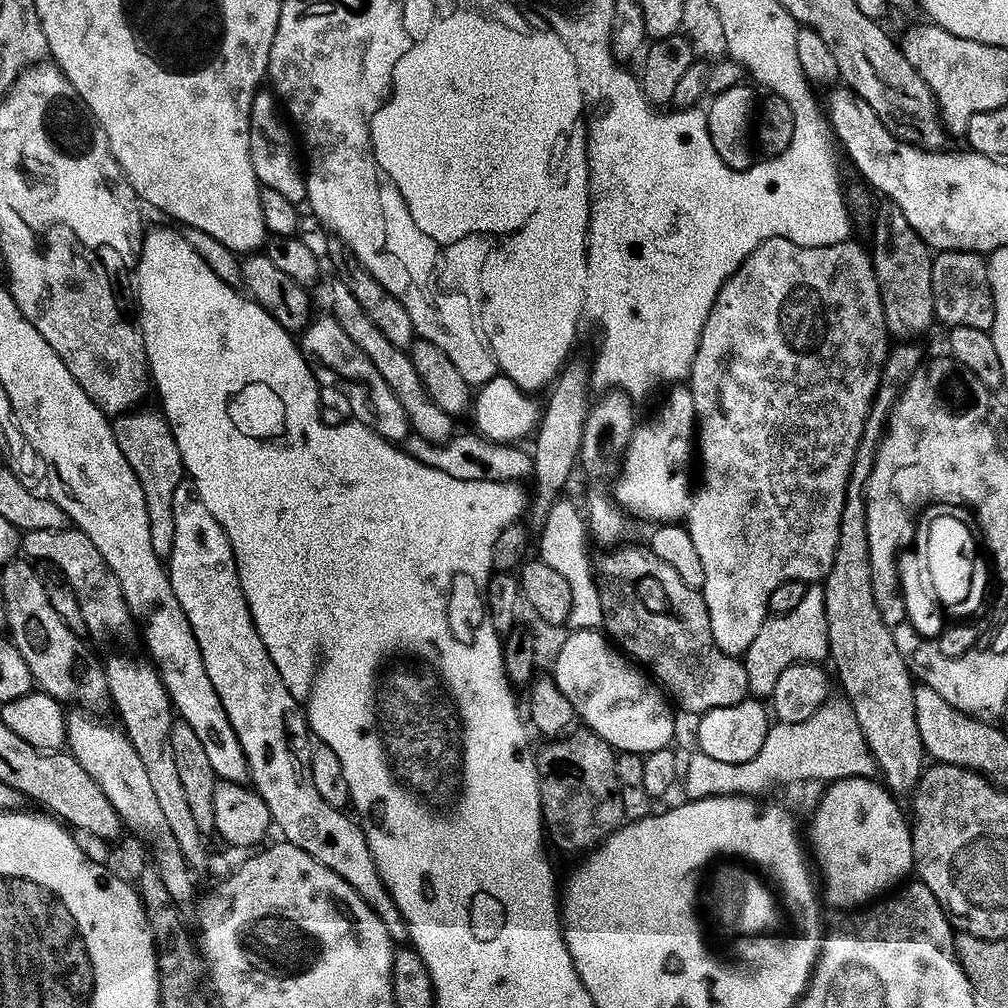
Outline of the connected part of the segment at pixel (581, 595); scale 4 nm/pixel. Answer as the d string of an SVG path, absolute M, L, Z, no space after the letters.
M565 498L557 499L552 505L550 514L546 514L546 522L539 529L540 552L539 559L546 562L556 573L566 578L570 586L570 614L568 615L567 627L575 630L577 628L599 629L604 623L602 618L602 602L596 590L596 577L594 575L594 564L588 561L588 548L584 545L586 539L586 520L581 509L575 508Z

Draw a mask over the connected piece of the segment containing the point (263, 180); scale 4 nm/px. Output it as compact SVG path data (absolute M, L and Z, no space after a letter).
M268 90L257 91L250 110L250 162L254 166L254 174L263 187L276 190L282 194L283 198L288 199L292 204L300 206L305 203L308 191L304 185L305 173L302 171L301 165L300 168L296 165L296 148L298 152L298 144L294 139L293 129L286 123L285 117L278 107L275 95Z

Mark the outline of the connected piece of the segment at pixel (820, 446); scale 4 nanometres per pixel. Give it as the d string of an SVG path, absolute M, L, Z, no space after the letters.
M770 238L760 243L718 290L714 306L700 331L692 370L686 377L686 386L692 391L696 411L694 440L698 445L698 460L700 456L700 485L697 488L695 485L688 501L686 527L694 542L694 550L698 550L698 558L702 558L702 571L706 573L702 595L710 614L710 634L714 634L714 642L728 657L743 657L750 642L754 642L754 634L758 634L758 630L764 625L769 611L770 594L778 586L787 580L823 581L834 562L842 502L850 466L854 462L854 450L858 450L858 438L862 438L862 426L880 385L884 359L890 351L890 335L884 321L882 298L872 269L872 257L865 245L863 248L854 241L855 239L849 238L841 244L817 248L807 248L786 238Z

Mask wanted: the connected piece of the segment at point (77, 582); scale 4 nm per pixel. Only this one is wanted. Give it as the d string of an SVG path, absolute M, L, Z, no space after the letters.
M69 526L62 530L24 532L22 552L29 561L45 560L52 564L48 566L54 566L55 571L63 574L64 581L78 598L78 606L82 606L82 618L91 635L100 636L103 632L109 632L116 636L127 630L128 623L133 623L134 617L126 606L126 598L122 594L118 578L110 570L110 566L106 566L106 558L98 554L98 546L94 546L94 542L86 538L81 528Z

